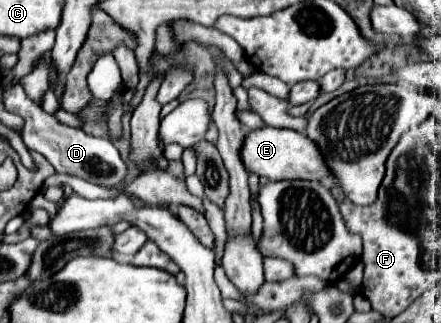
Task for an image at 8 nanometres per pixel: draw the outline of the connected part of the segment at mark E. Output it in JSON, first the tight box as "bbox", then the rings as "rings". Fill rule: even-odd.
{"bbox":[241,127,333,181],"rings":[[[263,127],[247,133],[245,145],[241,149],[241,157],[245,161],[247,171],[257,173],[259,177],[267,177],[269,181],[281,179],[325,179],[333,177],[333,171],[327,167],[327,161],[315,141],[307,135],[301,135],[293,129],[277,129],[277,127]]]}

